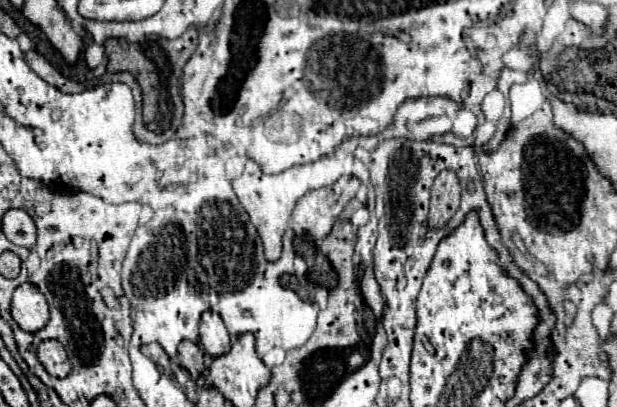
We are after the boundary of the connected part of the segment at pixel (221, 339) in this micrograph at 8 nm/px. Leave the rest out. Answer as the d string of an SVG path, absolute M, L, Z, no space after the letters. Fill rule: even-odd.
M205 311L199 323L199 343L203 345L209 357L223 355L231 349L231 335L223 323L223 319L215 311Z

